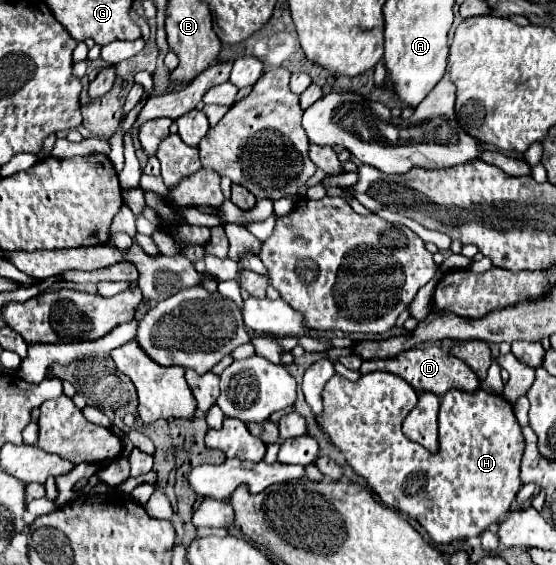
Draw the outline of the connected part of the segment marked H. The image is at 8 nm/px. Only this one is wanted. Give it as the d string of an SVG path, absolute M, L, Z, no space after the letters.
M371 372L357 382L351 382L335 374L325 384L323 404L325 412L319 420L321 430L329 436L331 444L341 450L345 462L369 482L369 488L383 500L385 506L415 518L429 532L435 544L449 544L459 538L479 536L489 528L489 524L501 522L501 518L507 516L509 506L521 488L519 462L525 450L525 440L511 402L501 395L491 394L483 388L475 392L449 390L441 398L439 450L436 453L411 442L401 432L401 422L417 404L415 390L401 376L389 372Z

